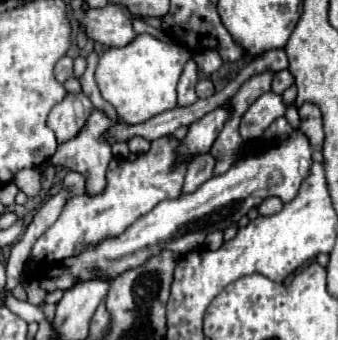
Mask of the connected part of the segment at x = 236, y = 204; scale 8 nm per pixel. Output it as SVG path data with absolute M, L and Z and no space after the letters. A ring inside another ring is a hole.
M295 130L287 140L283 140L279 146L271 148L263 154L249 154L245 158L239 158L235 166L231 166L225 174L209 178L205 184L201 184L191 194L181 194L175 200L165 200L159 206L155 206L149 214L139 218L135 224L131 224L121 236L109 238L103 244L85 250L81 256L65 260L61 266L53 266L47 272L47 278L41 280L41 286L51 290L67 290L73 288L79 280L89 278L115 278L117 274L141 266L151 256L159 254L161 250L171 250L179 256L201 248L205 242L205 236L213 230L225 230L229 224L239 222L241 216L245 216L253 206L259 206L267 196L279 196L283 200L291 200L303 180L309 176L311 170L311 144ZM279 170L283 174L283 182L277 186L269 186L271 172Z

